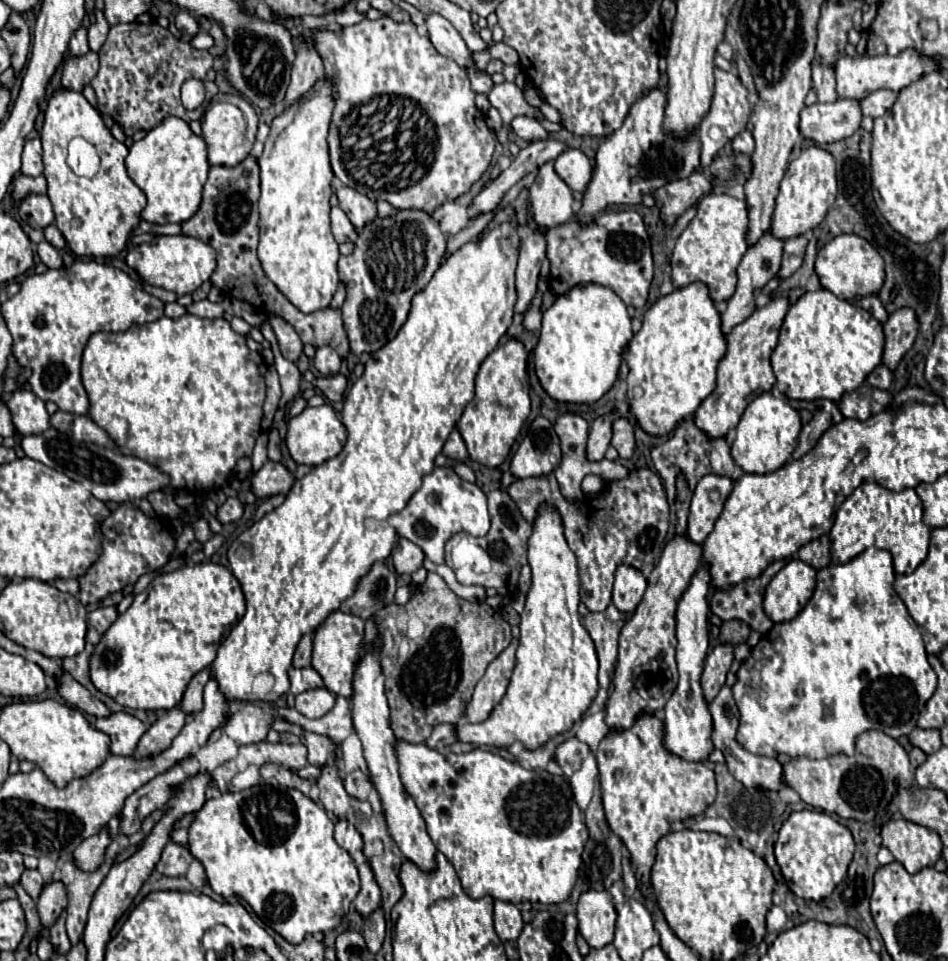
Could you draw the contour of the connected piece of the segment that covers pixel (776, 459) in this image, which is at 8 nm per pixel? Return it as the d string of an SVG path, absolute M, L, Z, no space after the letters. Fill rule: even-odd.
M771 392L759 394L743 412L737 428L735 440L731 444L731 456L735 464L743 472L751 474L767 474L779 470L785 462L791 460L791 454L797 446L797 438L801 432L799 412L793 410L787 402L775 398Z

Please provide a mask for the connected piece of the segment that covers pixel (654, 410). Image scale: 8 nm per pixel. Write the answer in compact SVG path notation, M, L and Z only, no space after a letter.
M703 282L677 288L659 298L645 314L641 330L625 348L629 364L629 404L639 426L653 436L665 436L713 392L717 364L727 352L721 316Z

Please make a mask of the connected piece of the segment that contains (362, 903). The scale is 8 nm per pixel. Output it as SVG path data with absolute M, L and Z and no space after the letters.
M367 862L359 864L357 870L359 870L359 878L361 878L361 890L353 902L355 902L357 912L365 918L367 914L371 914L371 910L377 910L381 906L381 890L379 890Z

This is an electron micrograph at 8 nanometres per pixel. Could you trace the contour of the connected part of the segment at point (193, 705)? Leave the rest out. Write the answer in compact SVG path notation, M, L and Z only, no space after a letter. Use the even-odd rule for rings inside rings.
M201 670L199 674L195 674L191 678L191 682L187 684L187 690L183 694L183 700L179 702L179 708L187 714L193 714L195 710L201 710L203 708L203 688L209 680L209 670Z

